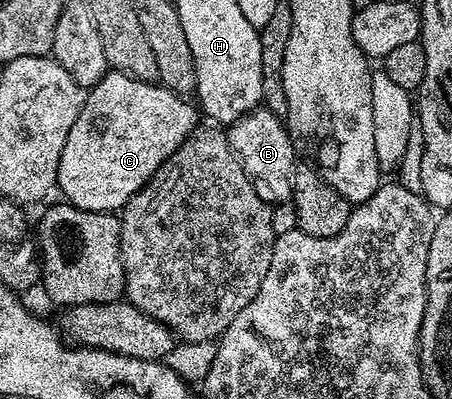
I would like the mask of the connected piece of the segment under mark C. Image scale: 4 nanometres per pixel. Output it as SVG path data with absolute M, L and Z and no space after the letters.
M108 70L95 86L86 92L81 113L69 129L65 149L57 169L57 191L66 202L82 211L122 212L123 206L157 173L157 169L196 130L201 119L194 102L170 91L156 81L146 83L120 71Z

